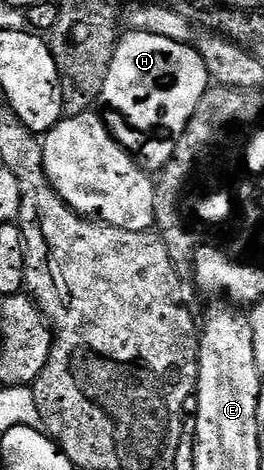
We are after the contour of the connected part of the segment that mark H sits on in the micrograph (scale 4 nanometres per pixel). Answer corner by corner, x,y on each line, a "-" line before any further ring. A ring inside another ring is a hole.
141,31
123,32
114,48
112,63
108,67
108,79
104,79
100,105
106,110
101,110
100,116
119,145
125,142
142,145
142,153
137,156
137,160
147,170
158,171
170,160
174,142
192,119
193,113
198,110
198,104
211,85
210,72
204,67
204,59
200,59
193,44
176,42

